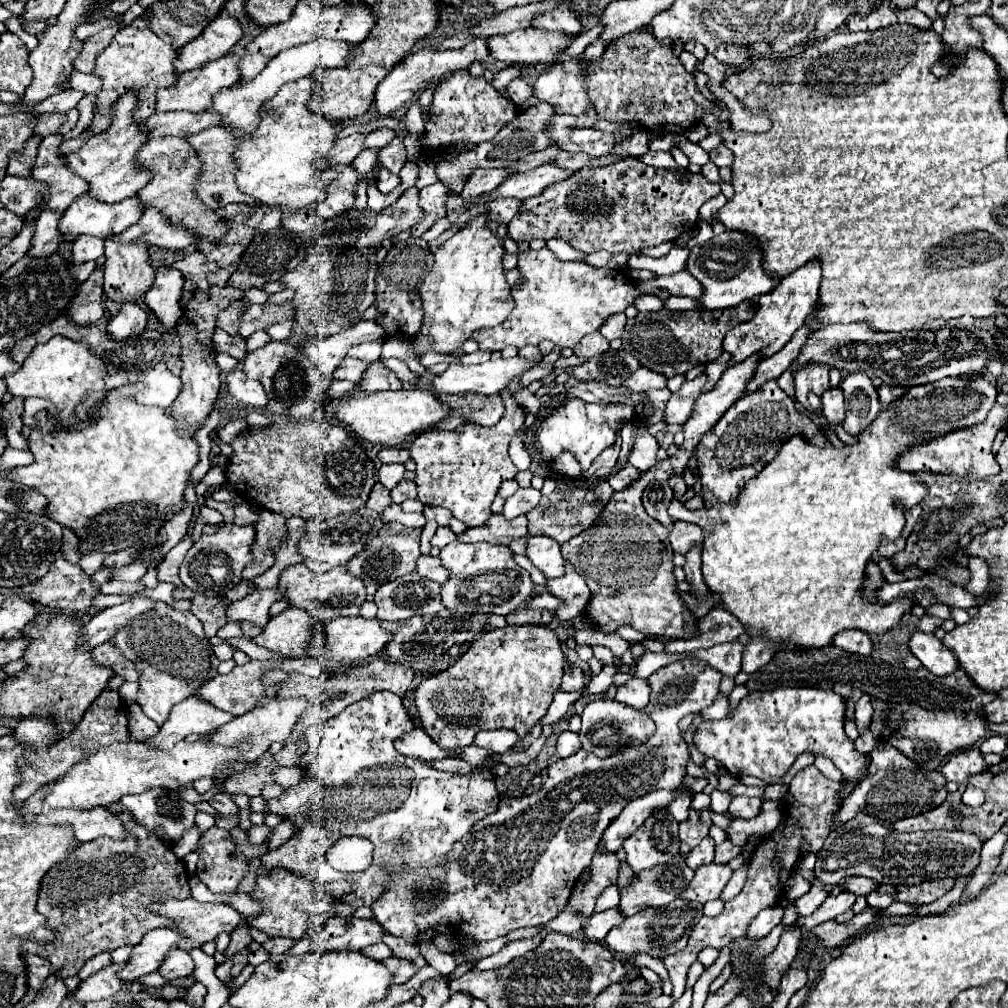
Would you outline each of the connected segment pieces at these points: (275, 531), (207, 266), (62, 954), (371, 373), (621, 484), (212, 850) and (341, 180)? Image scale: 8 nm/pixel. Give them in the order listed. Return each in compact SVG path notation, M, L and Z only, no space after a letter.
M270 510L260 512L260 520L254 528L256 528L256 538L252 544L254 562L248 568L244 568L244 572L242 572L244 580L252 580L254 576L264 574L274 564L274 552L288 538L286 518L276 512L270 512Z
M196 250L196 252L192 252L190 256L186 256L184 260L174 262L172 268L180 270L180 272L184 274L184 278L192 280L192 282L198 286L198 290L208 292L208 290L212 288L212 284L206 280L206 276L208 276L210 272L216 272L220 266L218 266L216 262L208 262L206 256Z
M124 812L118 814L118 818L128 830L136 832L136 840L96 838L80 842L74 854L56 868L50 868L42 880L38 912L42 912L48 918L48 926L56 930L56 940L54 944L24 940L22 950L44 956L52 964L52 970L64 978L76 976L86 960L104 950L112 952L126 944L138 944L146 932L176 924L176 920L152 912L148 908L150 904L190 898L188 870L184 862L172 854L172 846L136 828Z
M374 362L368 368L368 374L364 374L360 388L368 394L374 394L374 392L380 392L380 390L400 390L402 382L382 362Z
M626 464L620 472L616 472L616 474L612 474L612 476L608 478L608 484L610 484L614 490L622 490L622 488L628 488L632 482L636 482L640 476L642 476L640 470L632 470L630 464Z
M212 826L202 838L202 850L198 854L196 876L212 892L236 892L242 878L250 872L248 858L238 850L232 834L224 828Z
M336 164L324 178L334 180L328 186L328 196L324 202L318 204L318 216L322 220L330 220L340 216L346 210L354 208L356 202L356 188L362 180L366 180L366 186L376 186L380 174L380 164L376 164L370 172L358 172L352 164Z

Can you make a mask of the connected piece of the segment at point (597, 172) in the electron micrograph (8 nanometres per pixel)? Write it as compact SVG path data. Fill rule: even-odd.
M628 158L602 168L582 168L566 182L552 184L540 196L524 200L524 212L516 220L508 222L508 236L514 242L530 242L532 238L550 240L562 238L574 250L584 254L606 250L612 254L628 252L634 254L646 246L658 246L662 242L672 242L676 236L686 234L696 228L700 206L720 194L720 184L706 180L702 174L692 174L684 170L684 178L678 178L674 170L662 170L644 164L640 158Z

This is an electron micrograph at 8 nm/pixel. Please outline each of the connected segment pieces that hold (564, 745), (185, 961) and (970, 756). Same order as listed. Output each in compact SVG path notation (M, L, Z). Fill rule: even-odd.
M566 730L566 732L562 732L562 734L558 736L556 754L558 754L560 758L566 758L566 756L570 756L570 754L576 754L580 748L582 748L582 746L580 746L580 740L578 740L578 734L576 734L576 732Z
M176 950L170 952L164 958L164 964L158 968L158 972L166 978L166 980L174 980L174 978L184 978L184 976L192 976L194 972L194 962L188 956L186 950Z
M962 750L958 754L952 754L948 758L948 762L942 766L942 774L946 780L952 780L952 782L964 782L970 774L976 774L976 772L982 772L986 768L986 762L980 754L980 750Z

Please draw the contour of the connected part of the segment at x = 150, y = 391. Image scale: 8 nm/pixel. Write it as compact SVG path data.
M158 362L152 370L148 370L144 374L144 384L146 384L146 390L140 392L140 396L136 396L136 400L146 406L170 408L182 390L182 380L178 376L174 376L166 368L164 362Z

